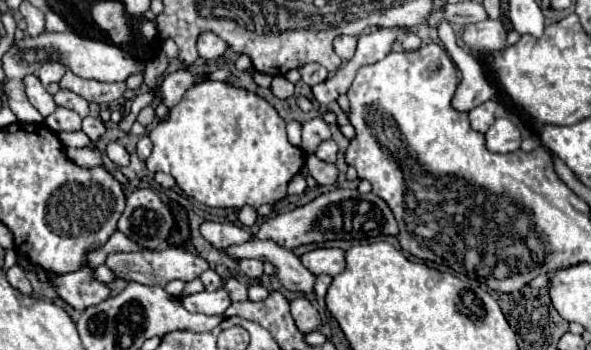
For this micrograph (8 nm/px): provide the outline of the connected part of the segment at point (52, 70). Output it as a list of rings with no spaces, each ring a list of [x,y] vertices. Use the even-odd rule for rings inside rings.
[[[48,61],[48,63],[44,63],[44,65],[40,67],[38,79],[42,81],[42,85],[48,85],[48,83],[52,83],[52,81],[58,83],[58,81],[64,77],[64,73],[66,73],[66,67],[64,67],[60,61]]]

